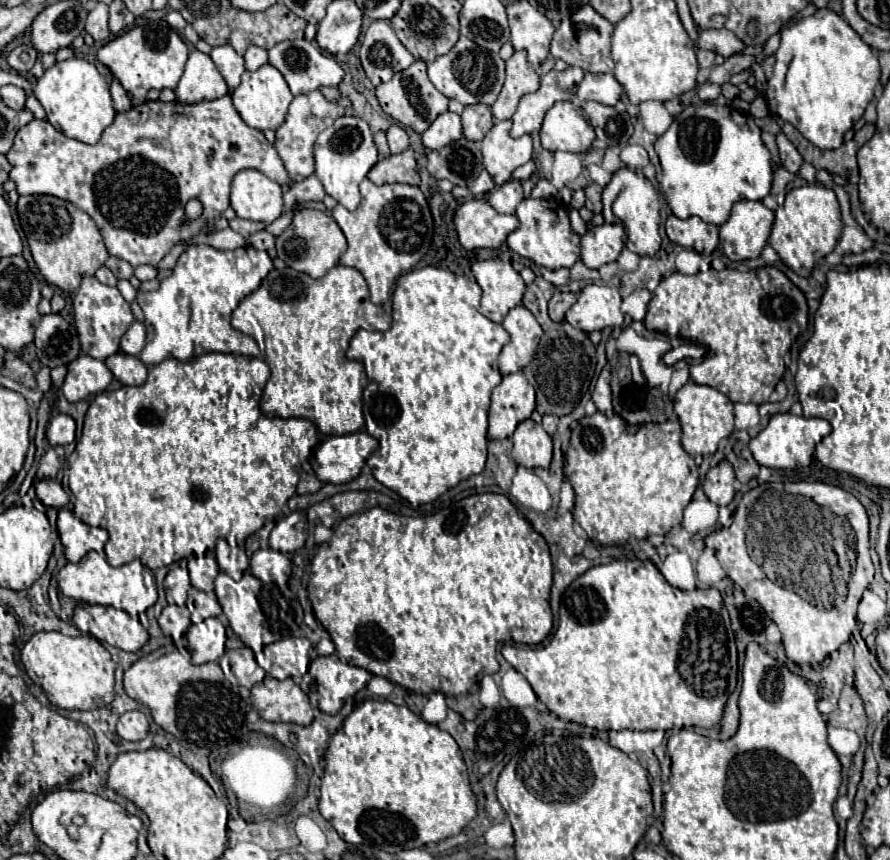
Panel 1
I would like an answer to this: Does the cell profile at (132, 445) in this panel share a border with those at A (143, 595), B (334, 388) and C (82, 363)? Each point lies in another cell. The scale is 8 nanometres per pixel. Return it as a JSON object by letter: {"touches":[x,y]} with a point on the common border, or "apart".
{"A":{"touches":[127,562]},"B":{"touches":[278,416]},"C":{"touches":[97,393]}}

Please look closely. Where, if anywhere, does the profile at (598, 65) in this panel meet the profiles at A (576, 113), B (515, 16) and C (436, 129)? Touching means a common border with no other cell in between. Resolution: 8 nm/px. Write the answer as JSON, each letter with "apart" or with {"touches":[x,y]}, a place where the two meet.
{"A":"apart","B":{"touches":[551,40]},"C":"apart"}

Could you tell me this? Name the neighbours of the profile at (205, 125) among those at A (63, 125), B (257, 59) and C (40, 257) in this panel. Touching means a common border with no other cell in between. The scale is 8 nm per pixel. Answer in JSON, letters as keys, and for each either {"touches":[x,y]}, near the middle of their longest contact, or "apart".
{"A":{"touches":[81,140]},"B":"apart","C":{"touches":[78,208]}}

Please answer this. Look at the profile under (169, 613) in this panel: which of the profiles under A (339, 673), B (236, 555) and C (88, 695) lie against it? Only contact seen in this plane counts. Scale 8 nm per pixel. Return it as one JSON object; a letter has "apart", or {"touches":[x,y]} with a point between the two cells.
{"A":"apart","B":"apart","C":"apart"}

